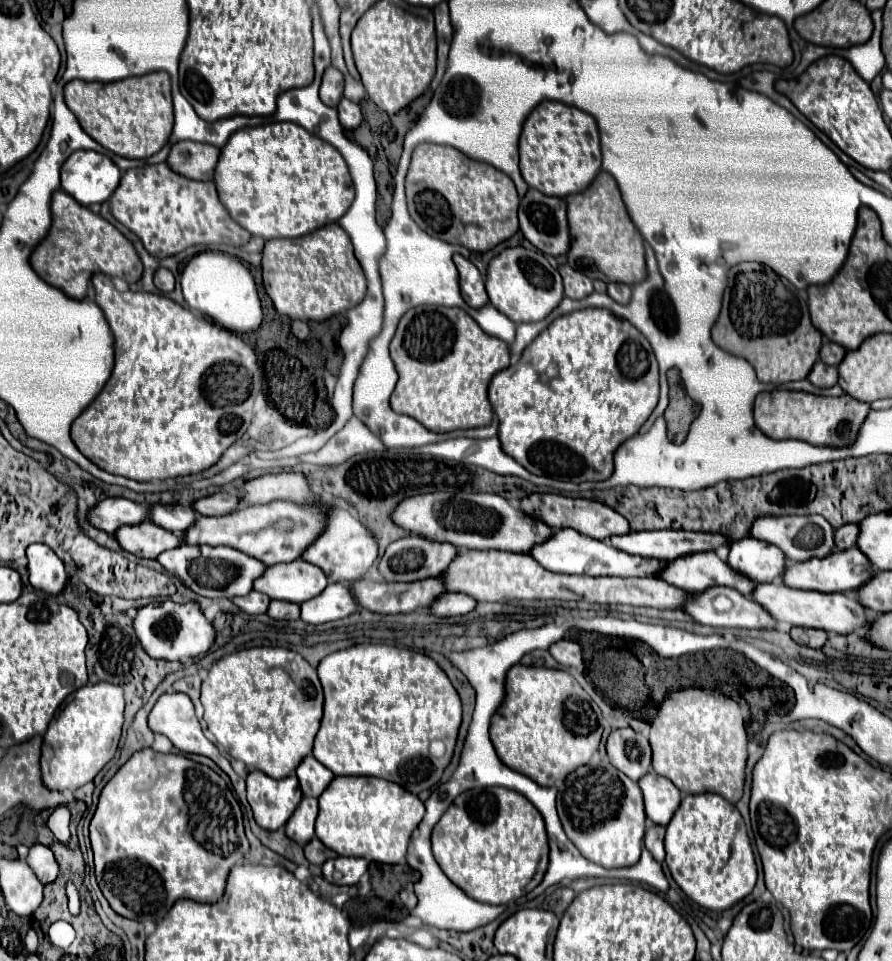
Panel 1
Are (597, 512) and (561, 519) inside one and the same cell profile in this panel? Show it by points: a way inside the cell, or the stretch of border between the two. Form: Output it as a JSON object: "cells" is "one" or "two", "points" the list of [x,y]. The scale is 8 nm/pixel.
{"cells":"one","points":[[579,515]]}

